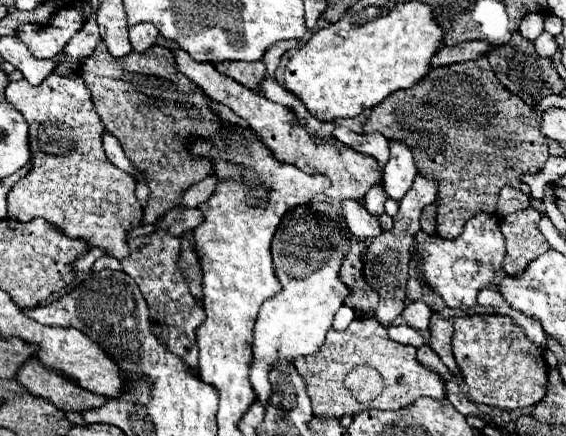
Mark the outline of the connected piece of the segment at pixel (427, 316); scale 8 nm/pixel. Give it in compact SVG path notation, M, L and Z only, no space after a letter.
M411 302L405 310L403 310L403 318L407 320L407 324L411 328L417 330L427 330L429 328L429 320L431 320L431 308L425 302Z

